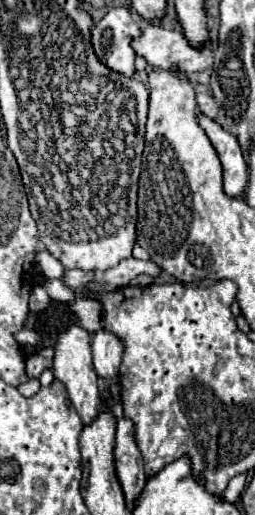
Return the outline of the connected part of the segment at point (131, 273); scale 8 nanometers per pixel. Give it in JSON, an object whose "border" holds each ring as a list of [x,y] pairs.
{"border":[[[125,259],[121,261],[117,267],[101,273],[101,279],[107,283],[113,283],[117,287],[125,287],[133,277],[137,275],[151,275],[151,277],[159,277],[161,267],[153,265],[153,261],[139,261],[139,259]]]}

